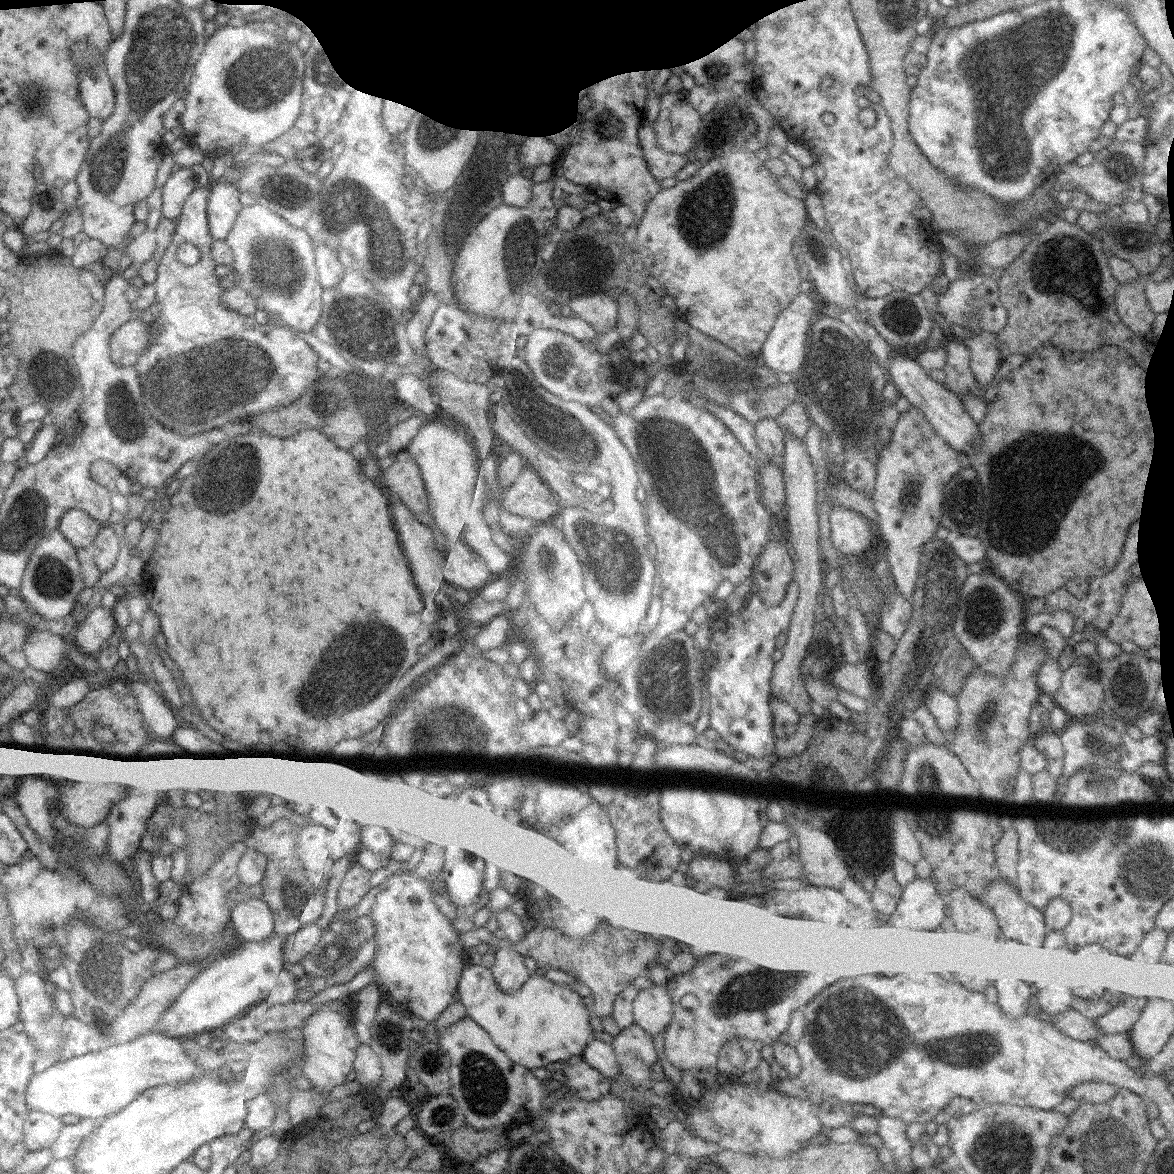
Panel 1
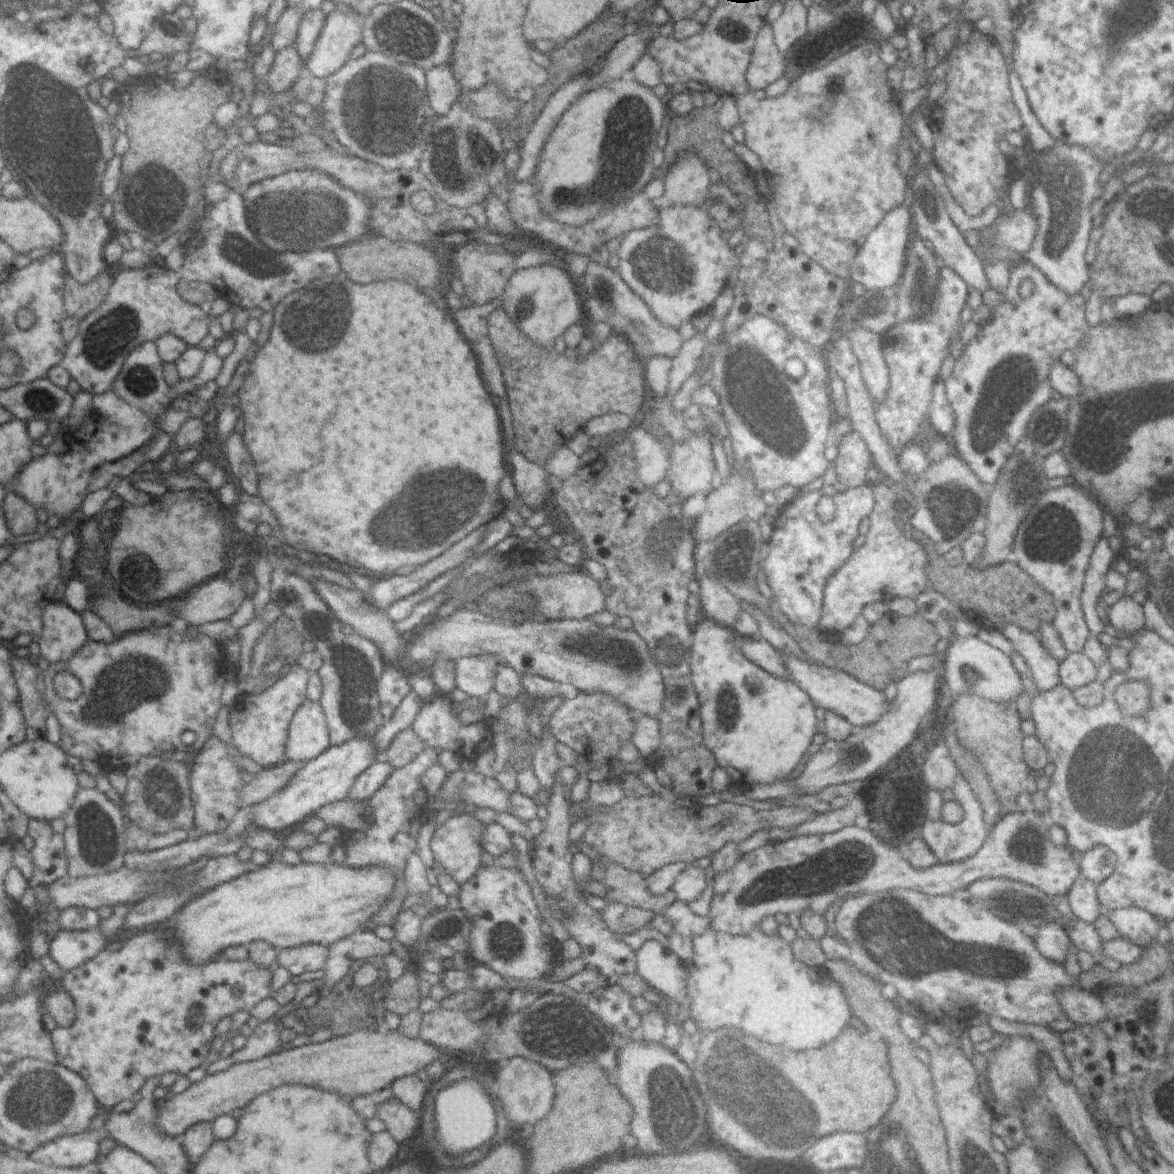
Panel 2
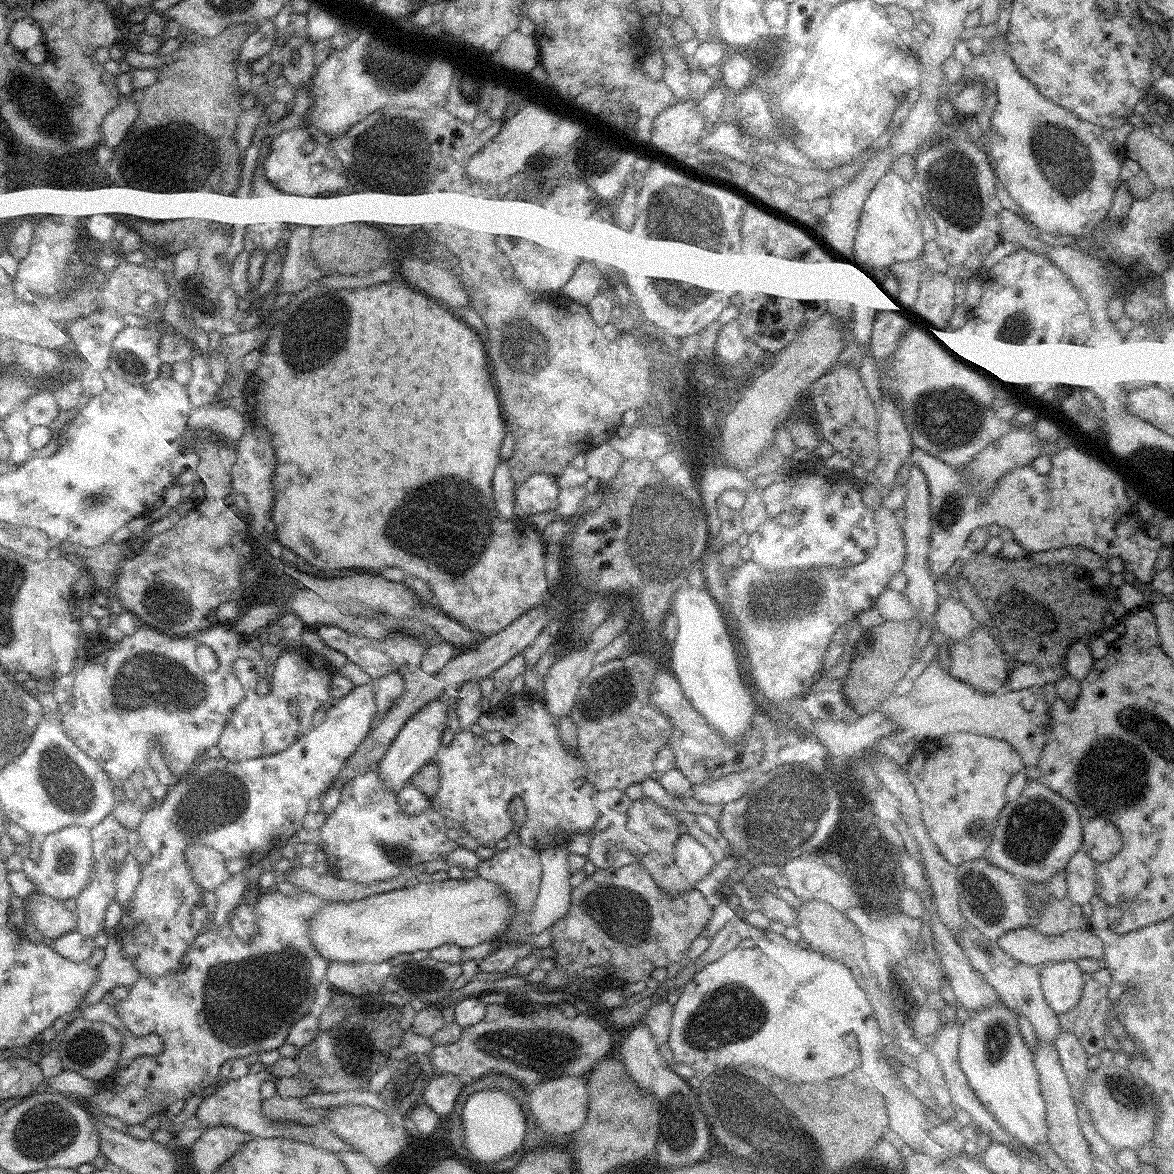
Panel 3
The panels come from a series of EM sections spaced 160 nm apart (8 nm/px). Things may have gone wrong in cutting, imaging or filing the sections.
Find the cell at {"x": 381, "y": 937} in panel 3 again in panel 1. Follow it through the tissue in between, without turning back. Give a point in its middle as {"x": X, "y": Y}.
{"x": 165, "y": 1126}

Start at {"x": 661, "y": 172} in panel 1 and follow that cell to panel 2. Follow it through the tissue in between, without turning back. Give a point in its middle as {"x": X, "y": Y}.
{"x": 768, "y": 64}

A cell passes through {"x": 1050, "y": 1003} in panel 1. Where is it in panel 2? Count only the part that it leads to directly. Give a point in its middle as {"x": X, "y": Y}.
{"x": 1083, "y": 897}

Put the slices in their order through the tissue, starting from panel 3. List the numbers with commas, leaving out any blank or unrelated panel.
3, 2, 1

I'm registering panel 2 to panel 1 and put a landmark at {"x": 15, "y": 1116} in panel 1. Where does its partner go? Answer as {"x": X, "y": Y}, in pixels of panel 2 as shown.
{"x": 54, "y": 905}

